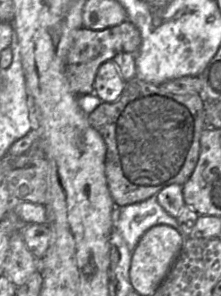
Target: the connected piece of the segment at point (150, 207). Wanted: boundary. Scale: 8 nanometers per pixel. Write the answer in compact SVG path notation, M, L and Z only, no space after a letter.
M156 195L118 210L115 208L113 223L114 229L119 231L131 251L134 251L145 232L156 225L168 225L180 232L177 219L161 207Z

